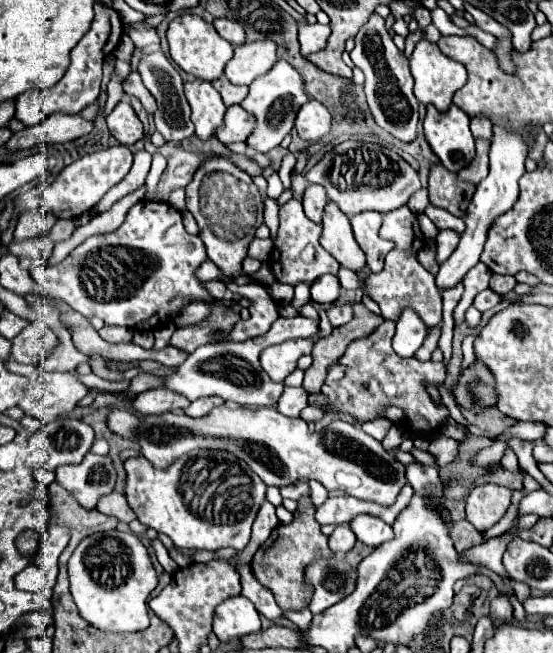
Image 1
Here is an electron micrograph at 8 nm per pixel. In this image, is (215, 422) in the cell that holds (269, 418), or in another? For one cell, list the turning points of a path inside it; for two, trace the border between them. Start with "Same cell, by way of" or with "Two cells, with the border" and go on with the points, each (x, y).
Same cell, by way of (242, 423)

